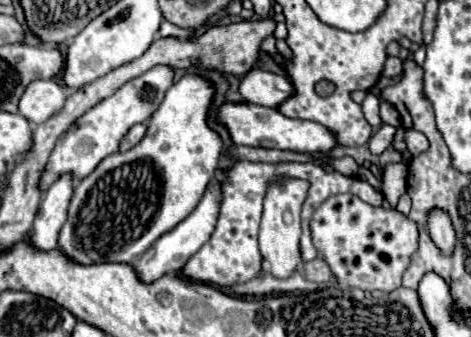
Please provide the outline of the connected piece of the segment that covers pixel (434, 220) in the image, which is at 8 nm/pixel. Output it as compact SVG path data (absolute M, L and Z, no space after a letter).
M433 208L427 212L427 232L433 240L433 244L443 252L451 254L455 248L455 228L451 222L449 212L441 208Z

